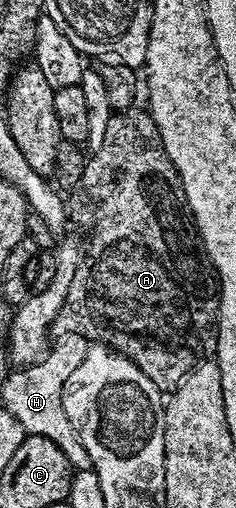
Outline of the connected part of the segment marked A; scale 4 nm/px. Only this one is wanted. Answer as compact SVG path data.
M131 108L111 113L108 120L108 128L104 132L104 140L100 140L100 148L93 151L86 159L84 176L76 188L78 194L72 202L72 218L79 222L86 230L91 230L90 243L84 246L82 258L78 261L76 272L72 276L72 284L68 284L68 296L64 300L64 308L56 316L52 327L55 335L79 334L87 340L101 340L111 350L118 351L126 358L131 358L156 384L156 388L163 392L173 392L178 385L198 367L201 362L207 361L216 350L216 327L218 325L218 295L219 287L212 277L210 258L206 255L206 247L202 245L202 236L198 233L198 225L194 223L194 216L190 213L190 205L186 199L186 193L182 187L180 176L168 160L168 156L162 147L162 141L158 135L156 124L152 116L145 109Z

